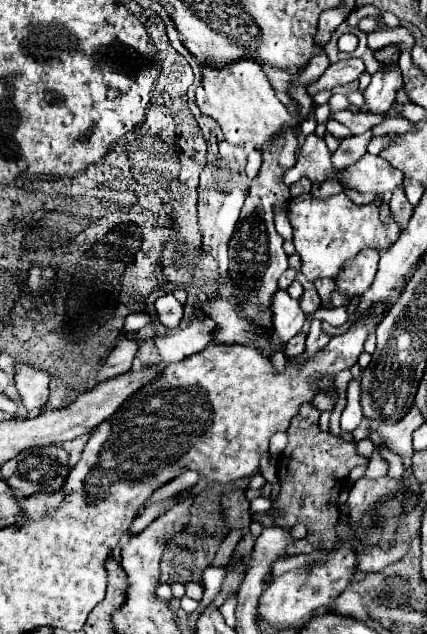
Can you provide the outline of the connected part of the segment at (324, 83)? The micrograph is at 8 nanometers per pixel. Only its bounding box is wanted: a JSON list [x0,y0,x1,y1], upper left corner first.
[308,58,366,94]

